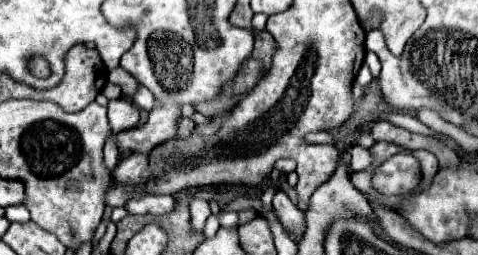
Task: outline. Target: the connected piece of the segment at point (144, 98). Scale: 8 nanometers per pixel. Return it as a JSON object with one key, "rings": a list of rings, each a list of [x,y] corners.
{"rings":[[[138,89],[134,95],[132,95],[132,103],[136,105],[136,107],[140,107],[140,109],[146,109],[146,111],[150,111],[152,107],[154,107],[154,97],[152,97],[152,93],[148,91],[148,89]]]}

